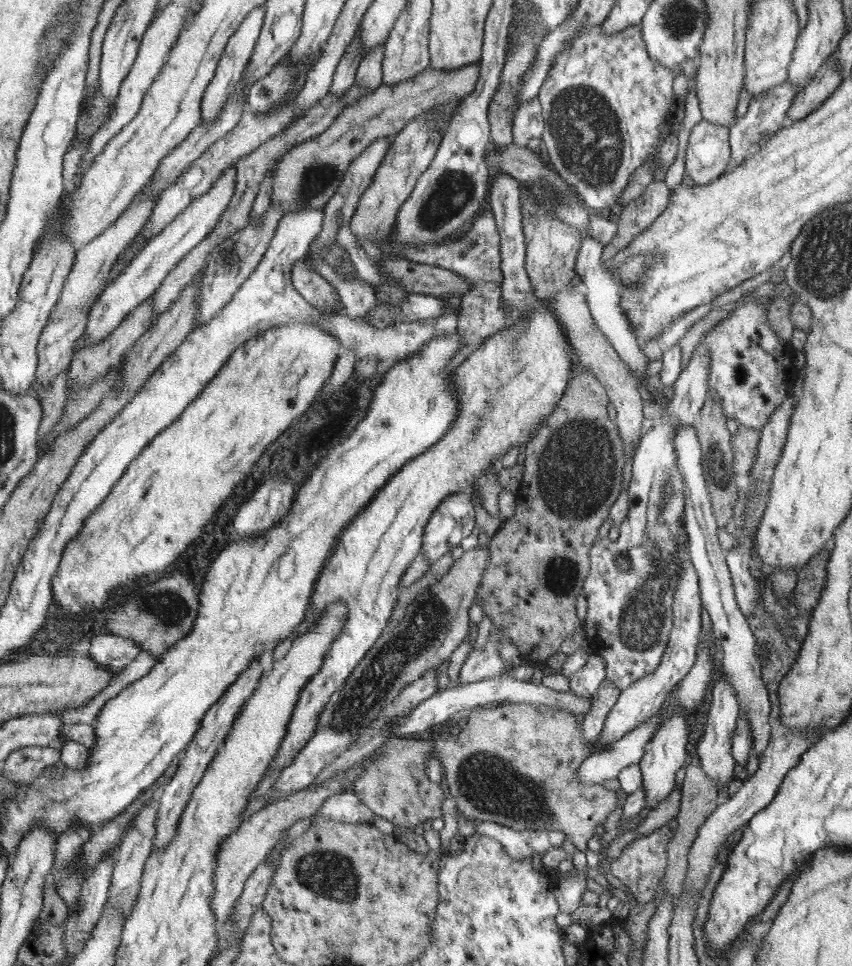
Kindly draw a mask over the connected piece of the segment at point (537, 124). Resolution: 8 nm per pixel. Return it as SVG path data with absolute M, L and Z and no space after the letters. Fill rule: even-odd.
M532 98L519 106L514 114L513 140L517 146L525 146L530 140L541 139L545 128L539 98Z

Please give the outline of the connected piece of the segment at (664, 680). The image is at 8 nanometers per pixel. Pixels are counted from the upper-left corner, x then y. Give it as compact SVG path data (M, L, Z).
M687 543L679 546L678 562L682 566L682 571L679 572L678 587L676 587L674 605L672 605L675 624L674 630L671 631L670 642L667 644L666 654L663 656L663 662L659 665L658 670L655 670L651 675L641 679L632 687L620 690L616 704L610 708L610 712L606 716L604 730L593 742L593 748L596 748L597 752L610 749L612 743L620 740L626 733L636 728L650 716L656 715L669 693L694 666L699 637L702 632L702 604L697 573L687 550Z

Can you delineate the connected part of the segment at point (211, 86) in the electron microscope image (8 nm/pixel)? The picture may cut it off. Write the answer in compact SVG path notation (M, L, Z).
M262 4L247 15L247 18L243 20L235 34L231 36L230 42L227 43L226 50L219 61L219 68L216 68L215 77L208 83L207 91L203 95L202 120L207 124L213 122L214 119L218 119L223 104L228 101L230 94L235 90L235 84L243 78L245 69L251 60L252 50L256 46L260 30L264 24L264 16L266 16L266 7Z

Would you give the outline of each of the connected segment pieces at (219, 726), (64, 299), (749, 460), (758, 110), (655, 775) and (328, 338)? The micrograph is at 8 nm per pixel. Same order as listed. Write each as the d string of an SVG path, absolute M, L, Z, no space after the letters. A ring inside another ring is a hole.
M254 660L254 662L250 664L250 668L244 670L244 672L238 676L238 680L230 686L230 689L224 692L220 700L215 702L206 711L194 738L192 738L178 759L171 783L163 787L161 793L157 795L159 801L159 819L156 820L158 835L155 838L154 850L158 851L158 849L166 847L166 845L172 841L172 837L174 837L176 833L178 820L181 819L180 815L182 815L182 811L186 809L186 803L188 803L190 797L192 797L192 791L194 791L194 788L196 788L196 785L200 782L200 779L202 779L216 751L224 744L224 739L226 739L227 734L232 730L232 723L236 720L240 707L246 704L246 700L249 699L253 691L258 687L262 673L264 673L264 668L262 664L260 664L260 660Z
M150 183L139 192L136 199L131 203L127 211L108 227L103 234L92 240L86 246L76 249L74 266L63 284L63 292L54 310L51 311L51 320L47 323L46 330L40 335L38 353L39 370L38 381L46 387L50 385L58 373L71 365L74 356L73 345L80 339L85 330L88 314L94 302L106 286L108 275L113 264L117 262L128 244L136 238L136 234L144 228L144 224L152 217L154 208L161 194L160 189L150 189Z
M746 425L738 427L738 432L732 436L734 472L736 472L736 475L746 476L746 474L751 474L760 441L761 433L756 429Z
M784 82L780 86L774 86L770 88L767 92L760 94L757 98L750 100L750 106L748 106L748 112L746 115L740 117L736 120L736 124L729 128L729 144L732 150L730 159L734 159L736 164L742 164L747 156L758 148L758 143L765 139L765 136L770 136L776 131L779 131L783 127L783 120L786 117L786 112L790 109L792 102L797 96L797 88L793 86L791 82Z
M683 712L668 715L662 723L658 723L652 739L644 747L644 756L639 762L641 768L643 786L646 789L646 806L643 811L652 810L664 800L673 789L678 788L676 783L676 772L682 768L686 759L690 759L687 752L688 726Z
M296 322L284 325L272 326L271 329L264 331L262 334L250 339L242 347L240 347L231 358L228 359L226 366L222 368L214 379L208 382L206 390L202 391L198 399L187 407L187 410L180 415L180 418L172 423L170 427L164 428L162 434L156 436L154 442L140 452L138 458L127 468L126 474L112 488L112 492L103 500L102 506L98 508L86 520L79 534L66 546L63 553L63 561L60 564L59 571L53 580L54 595L56 605L60 605L60 609L64 609L64 613L68 615L80 615L92 613L102 609L104 604L108 602L108 596L117 588L127 585L129 582L161 574L162 571L174 563L182 552L188 549L194 541L202 534L202 526L216 515L216 512L222 508L224 501L230 497L234 487L244 482L252 467L259 462L260 456L271 446L293 423L308 411L309 407L317 401L323 386L331 378L332 371L335 368L335 362L339 359L341 350L340 339L336 335L332 335L332 331L328 332L328 328L322 325L312 325L312 323Z

